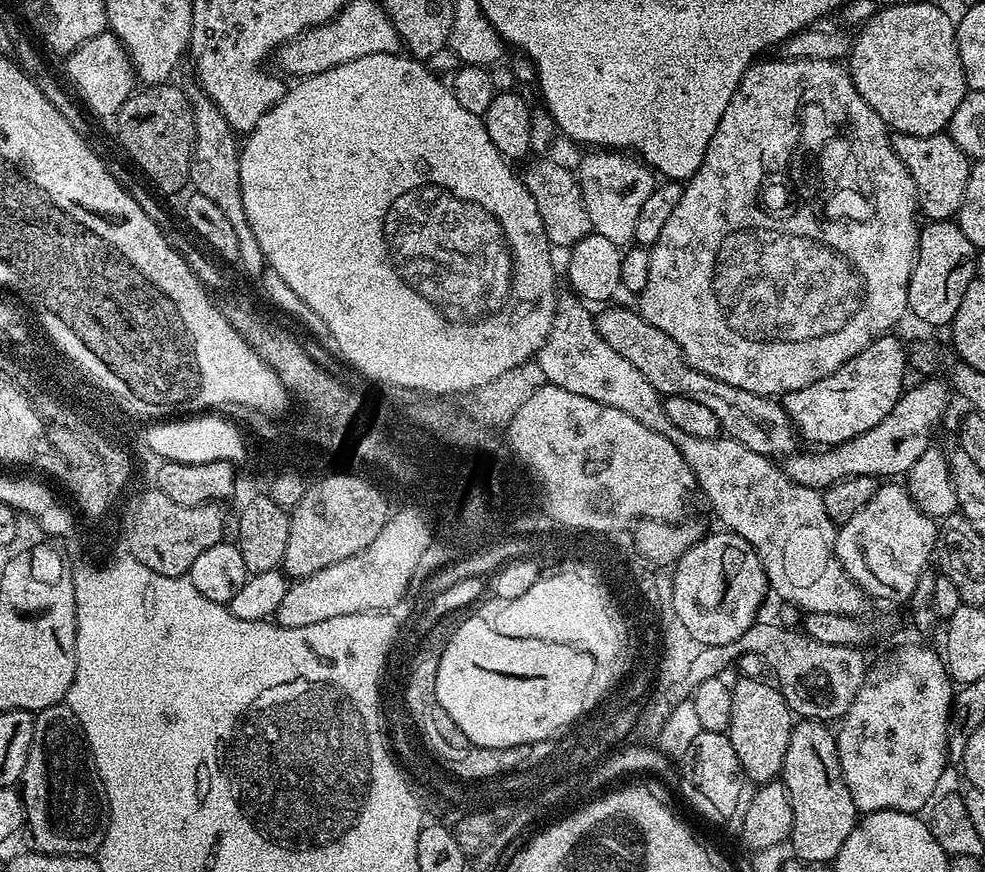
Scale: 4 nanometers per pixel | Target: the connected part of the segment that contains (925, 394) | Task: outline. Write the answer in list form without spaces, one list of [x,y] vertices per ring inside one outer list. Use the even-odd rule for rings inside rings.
[[[936,378],[921,379],[924,381],[917,388],[909,387],[901,392],[898,402],[894,402],[894,410],[890,410],[890,414],[886,414],[878,426],[870,426],[870,430],[823,450],[797,450],[792,455],[783,457],[785,474],[800,486],[817,490],[829,488],[831,484],[851,476],[903,477],[933,443],[932,430],[948,404],[949,385],[943,379],[932,379]]]

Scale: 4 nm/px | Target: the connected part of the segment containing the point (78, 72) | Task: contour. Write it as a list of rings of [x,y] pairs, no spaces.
[[[105,30],[87,40],[82,46],[75,48],[67,60],[68,76],[76,83],[76,88],[80,91],[79,99],[83,107],[93,117],[94,115],[115,117],[134,91],[132,59],[128,57],[124,43],[111,30]]]

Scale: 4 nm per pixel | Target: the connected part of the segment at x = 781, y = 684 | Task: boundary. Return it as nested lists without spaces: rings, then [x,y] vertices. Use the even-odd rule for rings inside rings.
[[[757,622],[736,640],[736,648],[752,648],[750,654],[758,654],[764,659],[767,671],[773,672],[774,683],[786,698],[788,708],[797,717],[825,722],[839,721],[848,712],[858,690],[866,679],[863,651],[850,646],[826,646],[814,638],[804,635],[803,631],[791,632],[788,628],[779,628],[776,624]]]

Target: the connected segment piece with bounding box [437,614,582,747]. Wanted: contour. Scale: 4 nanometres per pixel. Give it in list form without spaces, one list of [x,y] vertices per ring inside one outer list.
[[[472,614],[464,618],[442,651],[437,674],[437,702],[466,738],[480,747],[517,747],[536,737],[547,736],[561,728],[581,710],[576,696],[564,696],[564,676],[542,678],[526,660],[526,672],[502,672],[488,668],[488,646],[502,648],[504,642],[522,642],[530,646],[532,638],[506,638],[490,630],[482,618]]]

